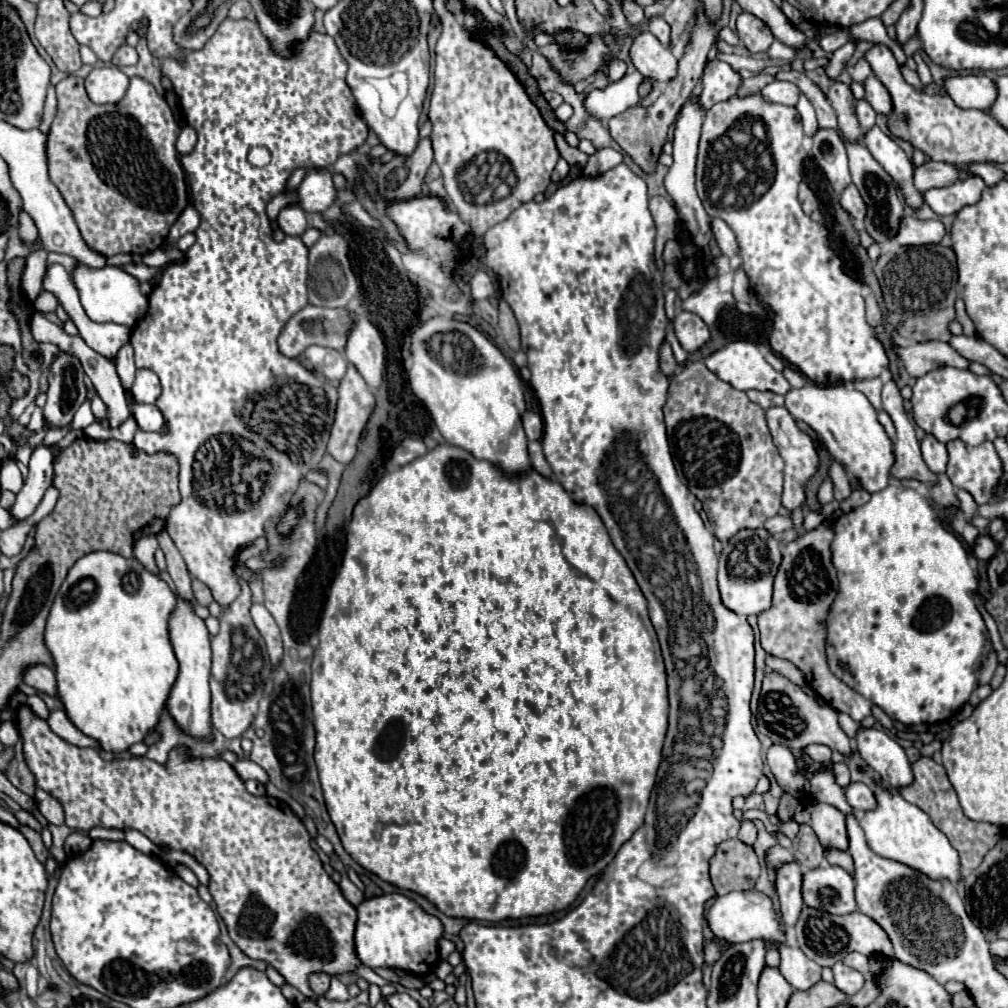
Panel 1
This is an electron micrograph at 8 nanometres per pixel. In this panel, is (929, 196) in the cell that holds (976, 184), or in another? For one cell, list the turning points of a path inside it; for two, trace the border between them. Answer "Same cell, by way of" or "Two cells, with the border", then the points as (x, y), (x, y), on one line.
Same cell, by way of (953, 190)

